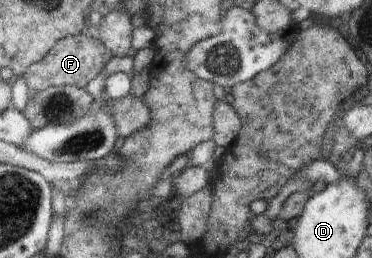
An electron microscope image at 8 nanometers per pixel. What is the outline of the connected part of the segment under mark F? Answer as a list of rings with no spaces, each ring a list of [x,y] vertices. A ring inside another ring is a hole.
[[[88,34],[67,36],[57,41],[55,47],[43,57],[43,61],[33,63],[23,74],[28,87],[39,90],[51,86],[77,86],[84,88],[91,79],[104,69],[105,64],[114,56],[99,38],[94,38]]]

